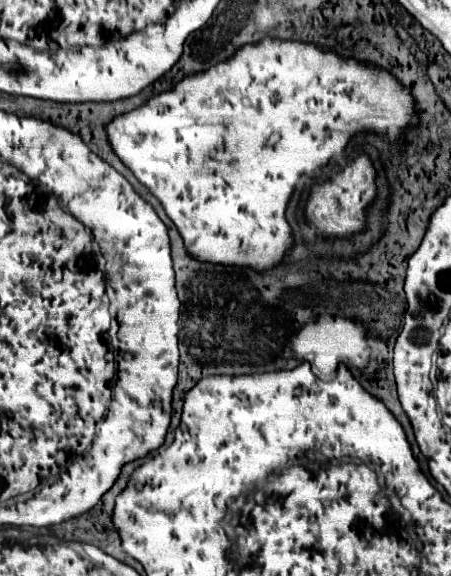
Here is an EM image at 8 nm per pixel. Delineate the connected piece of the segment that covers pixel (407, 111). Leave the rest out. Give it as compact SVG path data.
M264 38L260 44L240 48L230 60L216 64L216 66L208 68L206 72L186 76L172 90L156 94L144 106L128 112L124 116L116 116L106 126L106 132L108 132L110 144L112 144L114 152L120 156L120 160L162 202L168 218L176 224L180 236L184 238L184 244L186 244L190 256L194 256L200 262L226 264L226 266L252 266L254 270L268 270L268 268L280 264L286 248L292 246L292 232L290 232L290 224L286 222L286 204L294 192L298 178L304 172L316 172L318 168L322 168L332 156L340 154L344 150L344 146L348 144L350 136L360 130L388 132L390 140L398 142L400 132L416 122L418 122L418 118L414 112L414 100L412 100L410 92L406 88L402 88L398 84L398 80L394 80L392 74L384 72L382 68L358 64L356 60L342 60L336 52L324 52L314 44Z

